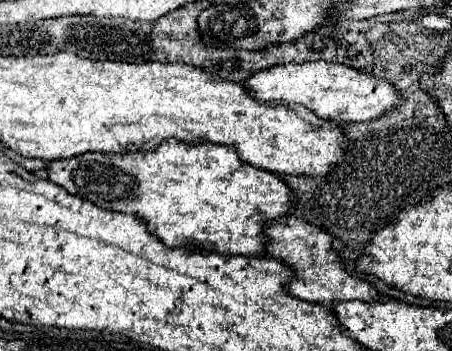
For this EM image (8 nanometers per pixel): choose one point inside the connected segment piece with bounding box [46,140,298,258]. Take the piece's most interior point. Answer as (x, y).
(205, 194)

